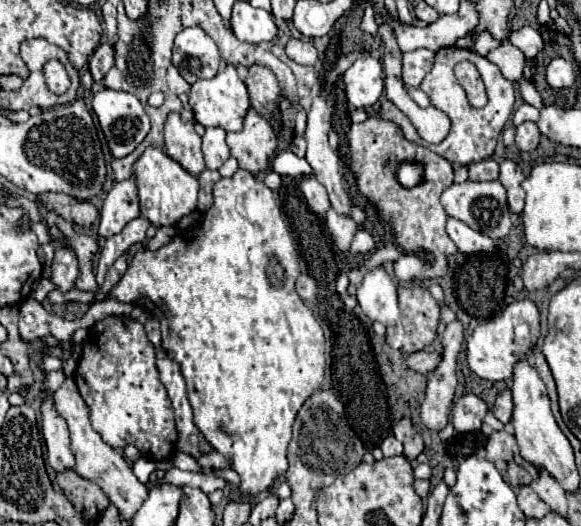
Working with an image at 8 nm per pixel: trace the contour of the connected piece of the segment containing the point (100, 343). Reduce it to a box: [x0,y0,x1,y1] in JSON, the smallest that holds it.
[73,316,179,462]

